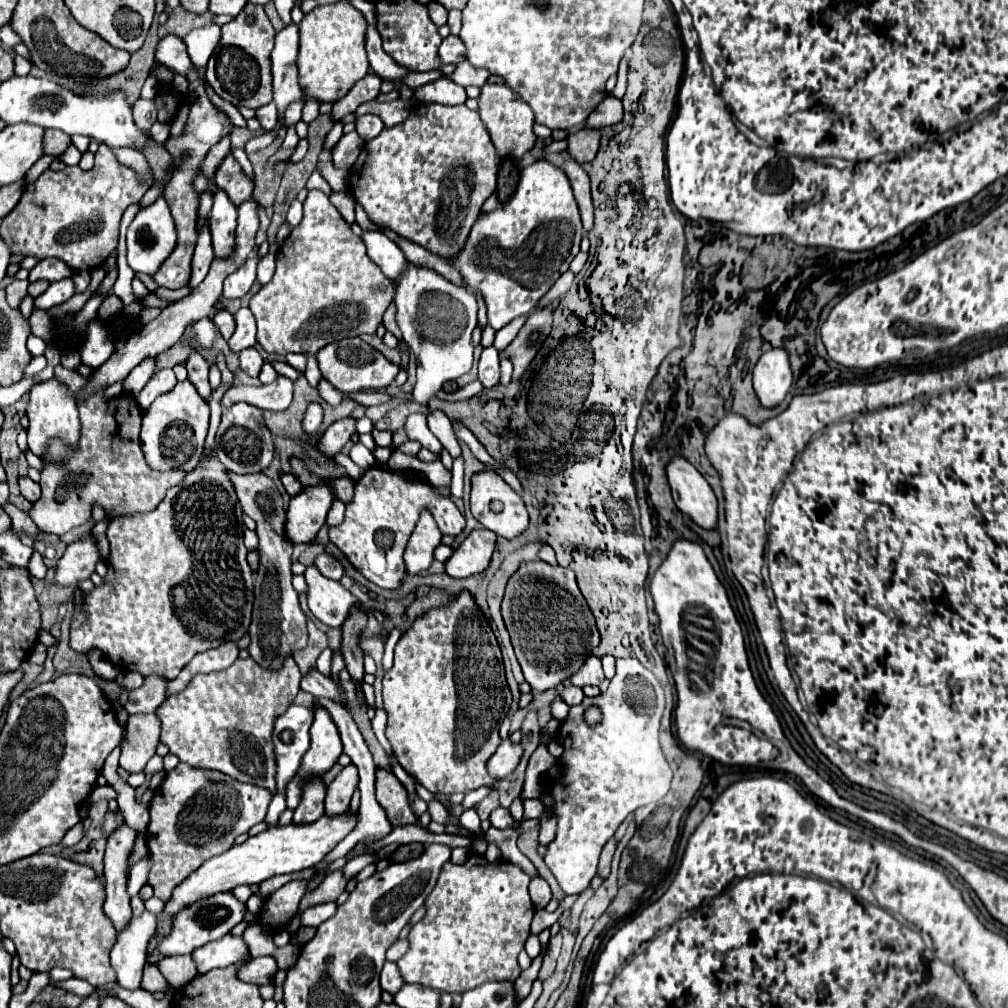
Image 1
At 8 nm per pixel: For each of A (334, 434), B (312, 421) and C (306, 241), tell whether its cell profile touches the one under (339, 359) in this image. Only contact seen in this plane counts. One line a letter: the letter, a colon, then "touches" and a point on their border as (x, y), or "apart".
A: apart
B: apart
C: touches (335, 341)

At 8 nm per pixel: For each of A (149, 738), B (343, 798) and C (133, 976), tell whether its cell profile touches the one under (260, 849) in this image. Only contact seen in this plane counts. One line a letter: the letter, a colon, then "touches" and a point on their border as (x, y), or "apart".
A: apart
B: touches (335, 816)
C: touches (150, 938)

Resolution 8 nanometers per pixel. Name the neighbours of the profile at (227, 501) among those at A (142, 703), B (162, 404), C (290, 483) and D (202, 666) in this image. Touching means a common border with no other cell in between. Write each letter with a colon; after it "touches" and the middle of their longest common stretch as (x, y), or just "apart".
A: touches (159, 676)
B: touches (196, 466)
C: apart
D: touches (202, 652)

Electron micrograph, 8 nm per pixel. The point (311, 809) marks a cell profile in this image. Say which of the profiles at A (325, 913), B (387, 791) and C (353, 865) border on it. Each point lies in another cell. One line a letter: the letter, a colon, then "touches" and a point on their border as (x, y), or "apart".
A: apart
B: apart
C: apart

